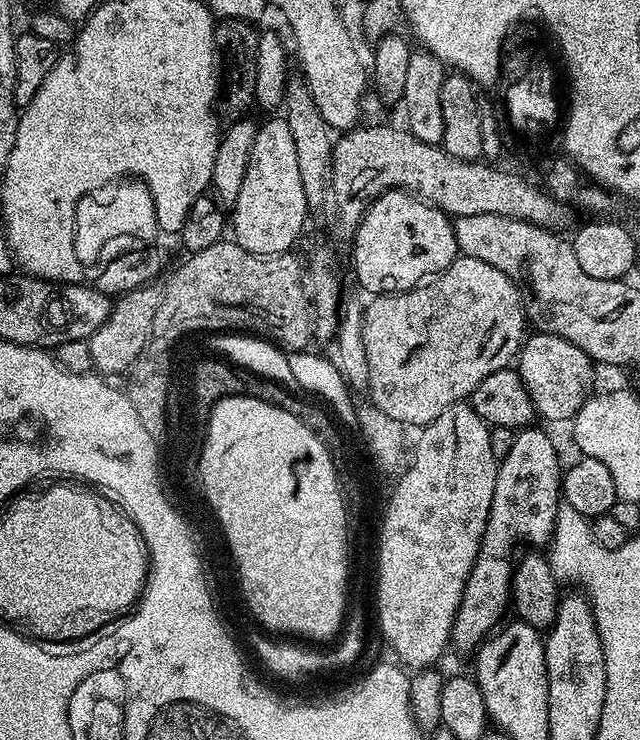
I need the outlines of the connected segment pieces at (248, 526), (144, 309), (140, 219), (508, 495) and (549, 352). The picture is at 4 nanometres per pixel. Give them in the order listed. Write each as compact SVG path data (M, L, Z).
M227 396L216 403L207 414L207 428L204 431L206 490L212 495L212 504L220 511L220 521L228 527L228 540L234 542L237 561L244 571L246 595L252 599L252 606L267 618L272 628L284 628L289 638L299 638L304 642L328 642L341 631L346 619L344 603L348 600L348 568L350 562L342 554L342 513L340 499L334 498L332 467L326 466L324 449L320 440L297 416L289 416L286 410L274 408L253 396Z
M155 283L144 288L127 292L113 303L112 316L87 340L90 346L90 358L93 369L101 377L123 377L139 356L143 356L153 339L152 332L156 328L156 315L160 305L161 289Z
M121 178L115 182L101 184L92 192L86 193L76 203L76 223L74 224L74 254L81 266L92 264L104 252L111 240L120 240L123 236L133 236L136 240L152 240L158 232L158 217L154 210L154 198L142 181L135 178Z
M536 426L521 429L514 446L510 446L510 454L499 461L496 469L494 498L490 502L486 530L482 534L478 558L466 578L462 602L454 618L450 641L453 649L456 647L460 652L475 653L505 619L504 611L509 611L512 598L512 551L519 544L544 546L552 539L554 522L562 503L561 477L562 465L555 442Z
M533 333L529 335L524 343L516 359L516 371L520 375L520 380L527 393L530 394L531 402L535 413L552 422L571 421L575 415L581 410L582 405L593 393L594 386L594 368L595 363L589 356L578 346L568 342L564 338L558 338L557 335L546 335L544 333Z

